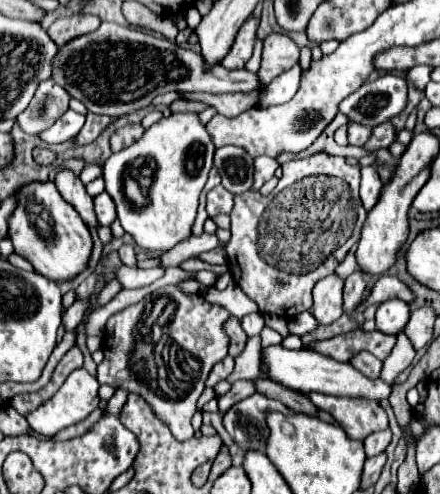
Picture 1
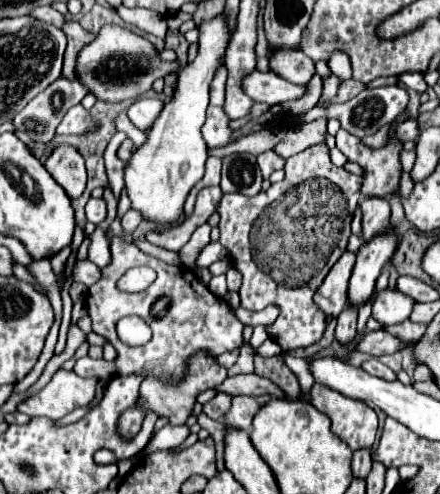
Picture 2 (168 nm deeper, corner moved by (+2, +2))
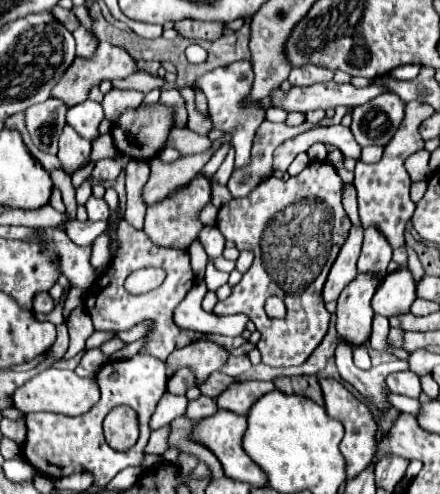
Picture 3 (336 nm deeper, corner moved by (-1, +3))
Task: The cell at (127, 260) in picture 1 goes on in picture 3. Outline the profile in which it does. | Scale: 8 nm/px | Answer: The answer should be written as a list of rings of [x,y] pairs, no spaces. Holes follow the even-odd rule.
[[[226,134],[222,140],[214,142],[214,148],[210,152],[204,154],[194,154],[194,156],[180,156],[176,162],[172,164],[164,164],[158,158],[150,164],[150,180],[146,182],[144,190],[142,190],[142,200],[146,206],[152,206],[152,202],[160,202],[162,198],[166,198],[174,188],[190,182],[196,172],[210,160],[210,156],[214,154],[214,150],[222,144],[228,142],[230,134]]]

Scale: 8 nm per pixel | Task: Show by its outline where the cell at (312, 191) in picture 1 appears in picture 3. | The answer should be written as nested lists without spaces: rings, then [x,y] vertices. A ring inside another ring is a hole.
[[[310,162],[300,174],[290,176],[286,182],[280,182],[280,178],[272,176],[266,182],[262,182],[252,194],[244,198],[232,198],[218,210],[216,226],[222,232],[222,236],[226,240],[232,240],[238,250],[254,252],[254,262],[240,280],[240,284],[232,288],[230,298],[216,304],[214,314],[246,314],[256,324],[256,330],[262,334],[256,346],[262,354],[262,362],[268,366],[304,364],[328,332],[330,312],[326,310],[322,300],[322,286],[332,268],[332,262],[340,252],[340,246],[344,244],[344,238],[348,236],[348,230],[352,228],[348,214],[342,206],[342,194],[344,182],[338,170],[328,162]],[[268,296],[278,296],[286,302],[288,314],[284,320],[272,320],[266,316],[264,302]]]

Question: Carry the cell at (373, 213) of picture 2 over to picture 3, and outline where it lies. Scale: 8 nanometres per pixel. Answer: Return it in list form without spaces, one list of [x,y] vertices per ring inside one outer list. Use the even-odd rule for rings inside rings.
[[[374,226],[364,228],[364,246],[358,258],[360,272],[376,272],[384,276],[388,262],[392,260],[392,246],[384,242],[384,234],[374,230]]]

